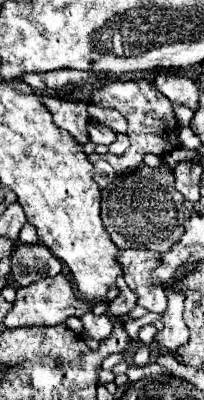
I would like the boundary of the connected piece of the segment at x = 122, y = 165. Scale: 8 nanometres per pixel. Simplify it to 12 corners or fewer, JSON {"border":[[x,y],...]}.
{"border":[[148,80],[106,82],[100,108],[128,122],[130,146],[104,156],[116,172],[180,148],[172,102]]}

